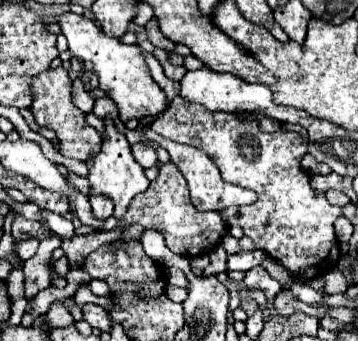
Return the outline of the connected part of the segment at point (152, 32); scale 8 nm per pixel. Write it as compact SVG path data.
M151 19L151 21L145 25L145 33L147 33L147 39L149 39L155 47L161 47L161 49L173 53L173 41L169 41L169 39L159 31L157 19Z

